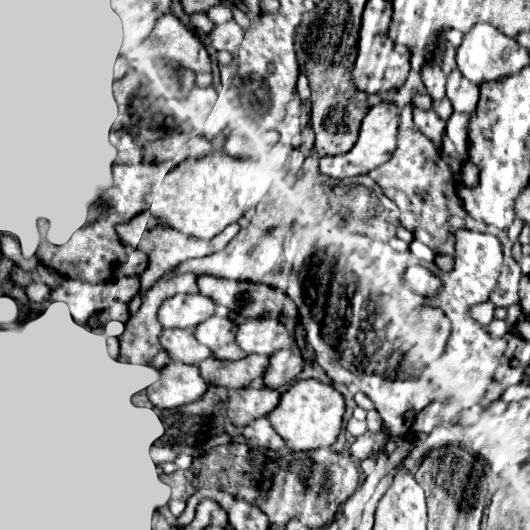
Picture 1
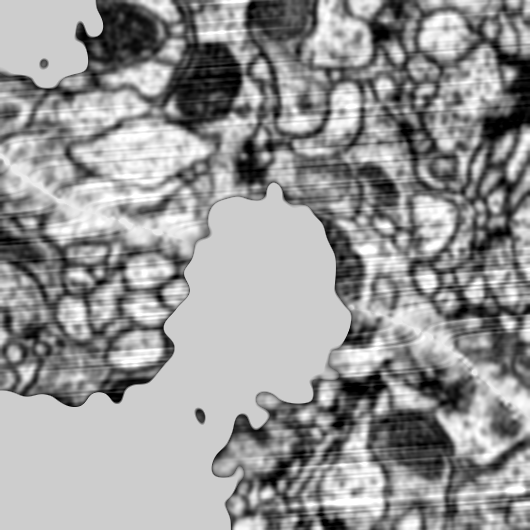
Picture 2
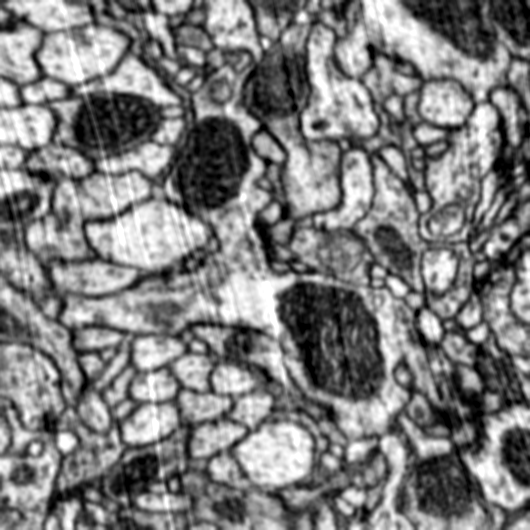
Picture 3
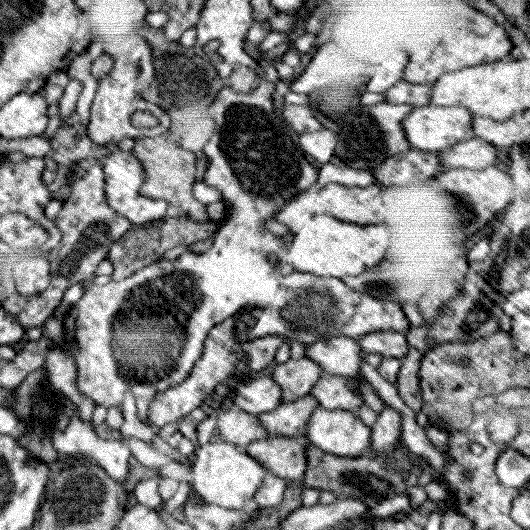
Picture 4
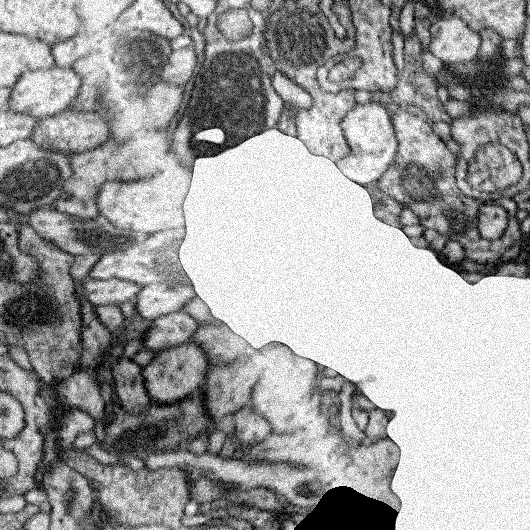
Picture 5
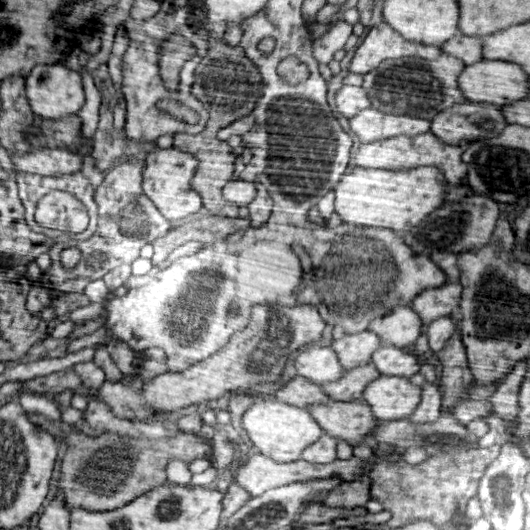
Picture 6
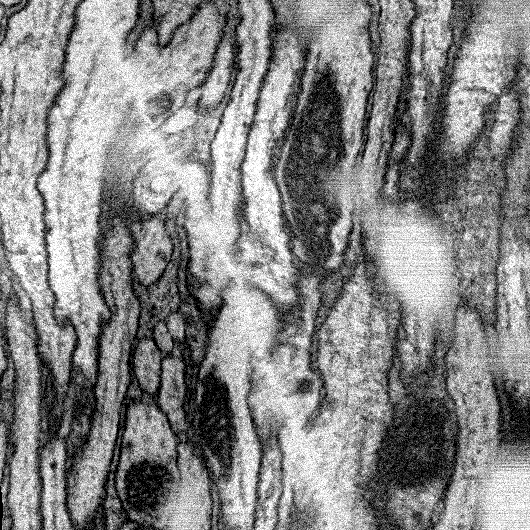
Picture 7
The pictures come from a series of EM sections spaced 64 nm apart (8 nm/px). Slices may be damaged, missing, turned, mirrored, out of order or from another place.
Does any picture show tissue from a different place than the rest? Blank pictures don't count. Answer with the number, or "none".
7

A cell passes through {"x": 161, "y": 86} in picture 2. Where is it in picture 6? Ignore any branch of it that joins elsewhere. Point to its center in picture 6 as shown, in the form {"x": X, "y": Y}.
{"x": 372, "y": 127}

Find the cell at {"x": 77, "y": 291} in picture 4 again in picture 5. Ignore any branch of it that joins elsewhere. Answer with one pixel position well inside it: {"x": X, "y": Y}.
{"x": 454, "y": 255}

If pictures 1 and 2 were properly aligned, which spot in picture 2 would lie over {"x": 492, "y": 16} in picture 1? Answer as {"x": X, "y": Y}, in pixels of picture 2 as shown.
{"x": 457, "y": 0}

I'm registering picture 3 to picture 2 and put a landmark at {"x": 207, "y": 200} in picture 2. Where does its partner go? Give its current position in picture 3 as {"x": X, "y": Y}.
{"x": 229, "y": 281}

